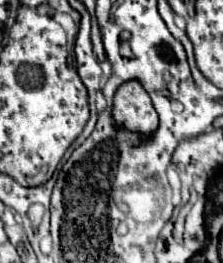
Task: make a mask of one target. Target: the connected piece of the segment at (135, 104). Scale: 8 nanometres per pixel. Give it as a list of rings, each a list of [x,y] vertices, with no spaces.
[[[125,82],[119,86],[113,98],[113,124],[119,130],[129,130],[139,134],[143,140],[149,138],[157,126],[159,118],[151,104],[149,94],[139,82]]]

